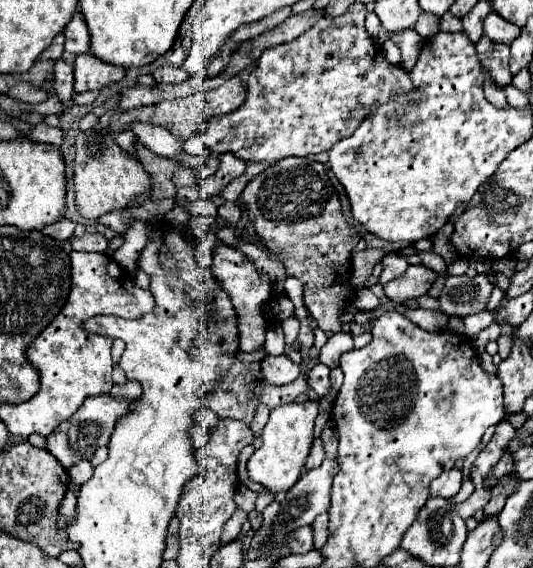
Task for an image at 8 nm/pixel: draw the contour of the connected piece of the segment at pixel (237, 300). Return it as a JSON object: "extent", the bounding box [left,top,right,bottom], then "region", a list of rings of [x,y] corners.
{"extent":[211,243,271,353],"region":[[[217,243],[213,247],[213,265],[211,265],[211,275],[217,279],[221,289],[231,297],[231,303],[237,311],[237,329],[239,329],[239,351],[241,353],[257,353],[263,343],[265,343],[265,333],[267,333],[267,319],[265,319],[265,305],[271,299],[271,279],[267,273],[259,273],[253,263],[243,257],[237,249]]]}

